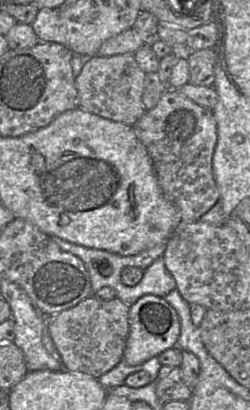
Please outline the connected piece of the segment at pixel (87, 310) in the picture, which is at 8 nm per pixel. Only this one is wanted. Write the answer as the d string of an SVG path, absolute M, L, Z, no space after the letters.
M92 295L72 308L47 317L47 326L63 368L98 379L123 358L129 336L129 309L119 298L102 300Z

